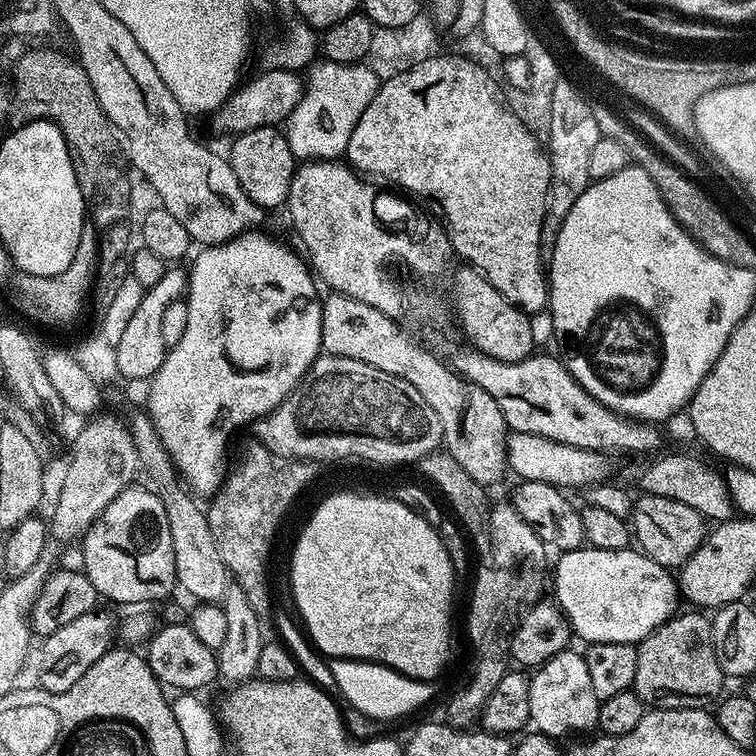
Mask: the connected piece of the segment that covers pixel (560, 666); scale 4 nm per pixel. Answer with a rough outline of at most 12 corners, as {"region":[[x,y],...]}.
{"region":[[567,648],[529,679],[533,729],[549,738],[598,726],[583,653]]}

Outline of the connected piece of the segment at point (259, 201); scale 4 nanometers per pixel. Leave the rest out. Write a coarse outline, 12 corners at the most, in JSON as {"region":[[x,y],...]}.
{"region":[[279,127],[241,132],[230,163],[259,208],[288,203],[298,161]]}

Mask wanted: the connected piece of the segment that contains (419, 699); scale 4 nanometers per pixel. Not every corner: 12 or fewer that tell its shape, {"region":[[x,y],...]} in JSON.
{"region":[[333,657],[340,696],[391,722],[428,703],[431,681]]}

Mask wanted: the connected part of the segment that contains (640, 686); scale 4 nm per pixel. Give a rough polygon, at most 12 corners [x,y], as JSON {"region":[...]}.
{"region":[[673,615],[637,645],[650,708],[703,708],[725,691],[711,619]]}

